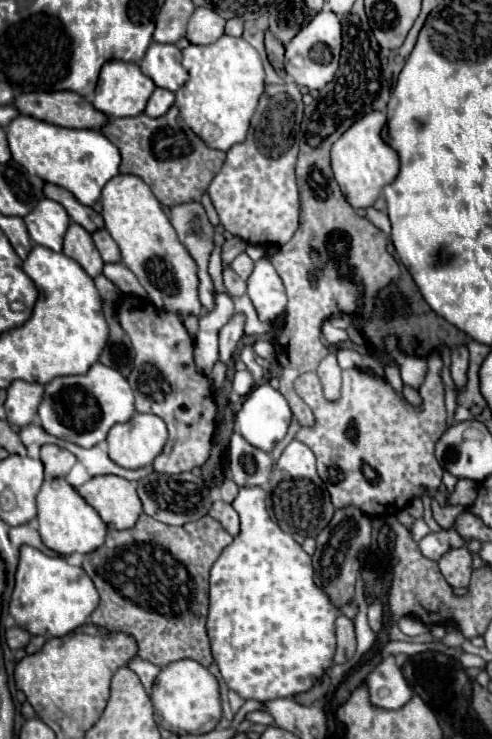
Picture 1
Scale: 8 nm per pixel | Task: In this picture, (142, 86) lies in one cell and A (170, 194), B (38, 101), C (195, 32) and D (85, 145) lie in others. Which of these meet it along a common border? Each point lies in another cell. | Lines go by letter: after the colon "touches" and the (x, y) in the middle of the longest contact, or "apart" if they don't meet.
A: touches (126, 116)
B: touches (97, 109)
C: apart
D: apart

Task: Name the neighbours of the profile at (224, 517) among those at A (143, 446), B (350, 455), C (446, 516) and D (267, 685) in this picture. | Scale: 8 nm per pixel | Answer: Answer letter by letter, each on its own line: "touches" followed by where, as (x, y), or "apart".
A: apart
B: apart
C: apart
D: touches (238, 518)

